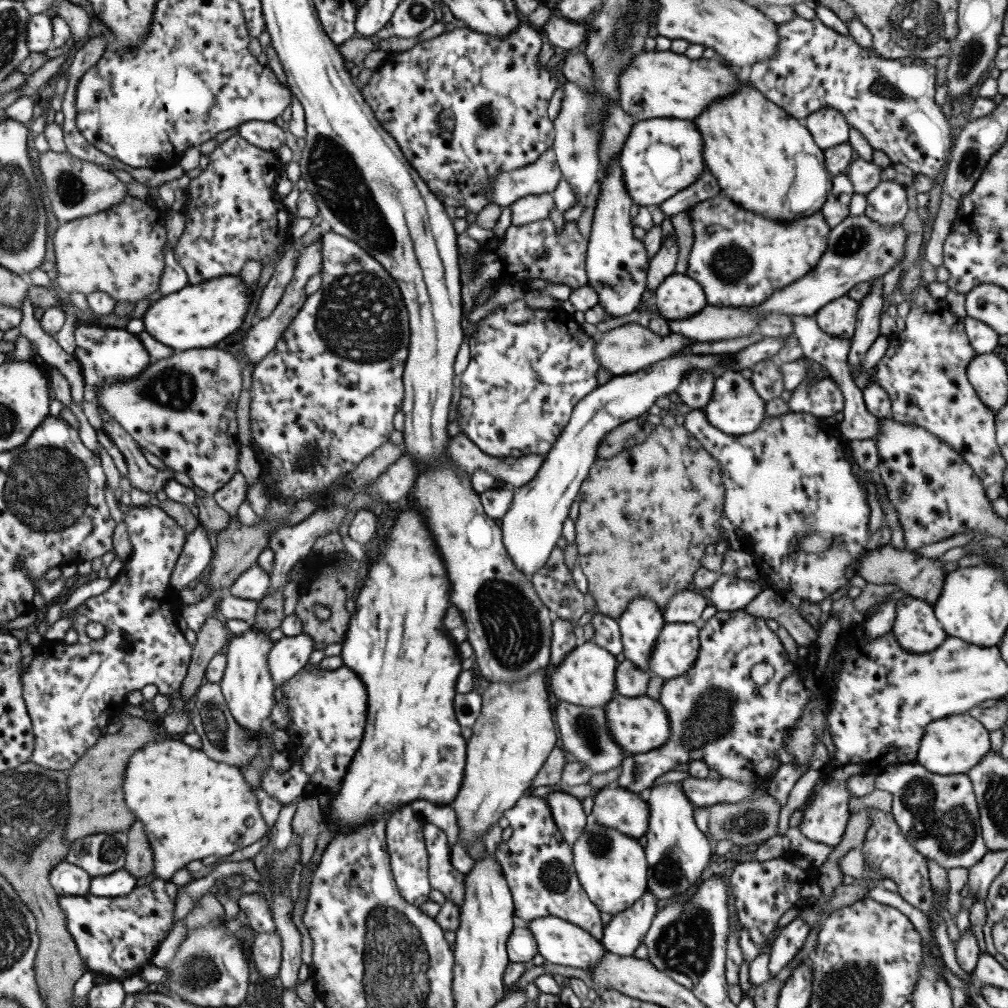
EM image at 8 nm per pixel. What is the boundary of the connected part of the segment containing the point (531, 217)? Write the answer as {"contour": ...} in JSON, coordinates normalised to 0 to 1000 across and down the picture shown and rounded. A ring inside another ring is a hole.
{"contour":[[[526,192],[510,199],[506,204],[507,223],[522,224],[526,220],[544,216],[551,200],[547,192]]]}

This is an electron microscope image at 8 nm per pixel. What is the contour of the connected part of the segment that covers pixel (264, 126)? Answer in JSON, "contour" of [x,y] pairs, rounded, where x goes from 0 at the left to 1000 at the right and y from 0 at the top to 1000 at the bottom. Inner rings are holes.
{"contour":[[[249,119],[238,123],[235,129],[242,139],[257,145],[260,149],[273,151],[284,141],[283,126],[277,125],[272,120]]]}

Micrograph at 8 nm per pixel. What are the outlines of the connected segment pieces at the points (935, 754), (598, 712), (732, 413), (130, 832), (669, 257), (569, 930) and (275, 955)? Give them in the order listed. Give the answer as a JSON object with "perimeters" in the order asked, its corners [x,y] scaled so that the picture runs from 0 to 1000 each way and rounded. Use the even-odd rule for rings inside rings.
{"perimeters":[[[[960,707],[942,709],[918,720],[909,756],[929,768],[956,768],[966,762],[983,744],[981,724]]],[[[556,695],[551,703],[551,719],[554,720],[560,744],[566,754],[574,756],[578,761],[585,763],[588,768],[603,766],[616,759],[619,752],[625,750],[606,730],[600,711],[600,700],[581,702],[572,698]]],[[[720,368],[709,376],[709,382],[704,399],[698,404],[701,417],[705,423],[718,431],[736,433],[750,428],[760,414],[760,398],[751,390],[745,376],[736,370]]],[[[133,815],[126,823],[126,844],[123,862],[129,869],[139,872],[152,865],[153,846],[141,815]]],[[[671,234],[657,236],[655,248],[644,260],[641,286],[650,289],[662,274],[669,271],[671,258],[673,258],[673,245]]],[[[553,910],[534,911],[528,915],[524,915],[523,920],[528,928],[530,928],[530,933],[532,933],[532,938],[534,938],[534,945],[544,955],[585,962],[603,944],[599,940],[599,938],[597,938],[597,934],[593,934],[593,932],[587,930],[577,920],[573,920]]],[[[258,925],[248,946],[260,970],[273,974],[279,959],[280,930],[275,925]]]]}

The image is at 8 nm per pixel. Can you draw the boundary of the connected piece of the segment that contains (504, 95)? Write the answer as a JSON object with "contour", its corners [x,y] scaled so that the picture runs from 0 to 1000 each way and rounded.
{"contour":[[[516,23],[515,27],[502,37],[490,37],[485,34],[476,34],[466,27],[456,24],[448,31],[442,31],[440,34],[428,38],[427,40],[414,43],[411,48],[397,53],[385,53],[382,64],[375,69],[370,70],[365,82],[358,87],[359,95],[363,98],[365,105],[370,109],[374,120],[385,129],[389,137],[395,142],[399,153],[403,159],[411,166],[411,169],[417,174],[417,177],[426,185],[431,195],[439,200],[447,208],[460,204],[466,211],[476,210],[481,204],[484,204],[488,197],[484,195],[483,185],[493,176],[494,172],[515,168],[528,161],[533,160],[537,153],[548,147],[551,129],[549,120],[544,116],[544,102],[550,89],[556,87],[557,79],[554,79],[550,69],[544,70],[542,65],[535,63],[535,53],[538,48],[538,33],[536,28],[526,23]]]}

